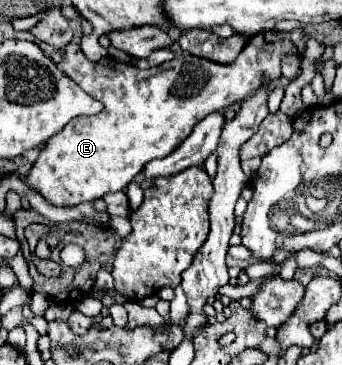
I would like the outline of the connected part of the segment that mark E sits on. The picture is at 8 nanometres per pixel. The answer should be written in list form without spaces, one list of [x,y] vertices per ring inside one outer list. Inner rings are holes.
[[[295,28],[291,32],[261,32],[255,34],[243,48],[243,52],[237,56],[231,64],[219,64],[207,58],[185,54],[181,58],[173,58],[157,68],[139,70],[133,64],[117,62],[111,56],[101,58],[99,62],[91,62],[81,52],[79,44],[67,44],[65,48],[65,60],[59,64],[59,68],[73,78],[89,96],[103,102],[103,110],[95,116],[79,116],[71,120],[47,146],[41,150],[37,162],[33,164],[27,184],[41,192],[51,204],[55,206],[77,206],[81,202],[91,202],[107,192],[123,190],[141,170],[143,166],[153,158],[165,158],[171,154],[193,130],[193,126],[203,120],[211,112],[223,112],[225,108],[243,102],[251,94],[255,94],[259,88],[273,86],[283,74],[281,74],[281,58],[289,54],[305,54],[305,40],[307,32],[303,28]]]

